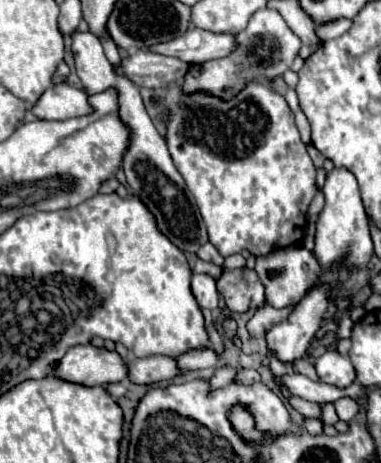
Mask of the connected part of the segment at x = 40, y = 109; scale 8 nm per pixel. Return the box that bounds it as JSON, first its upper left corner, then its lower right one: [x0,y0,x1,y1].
[30,83,90,119]

